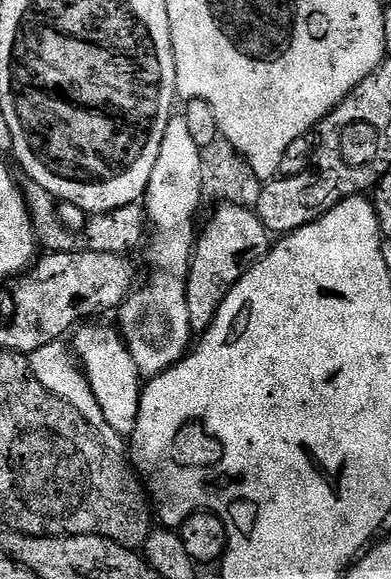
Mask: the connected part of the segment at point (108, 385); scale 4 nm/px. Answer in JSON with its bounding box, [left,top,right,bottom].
[72,323,142,439]

